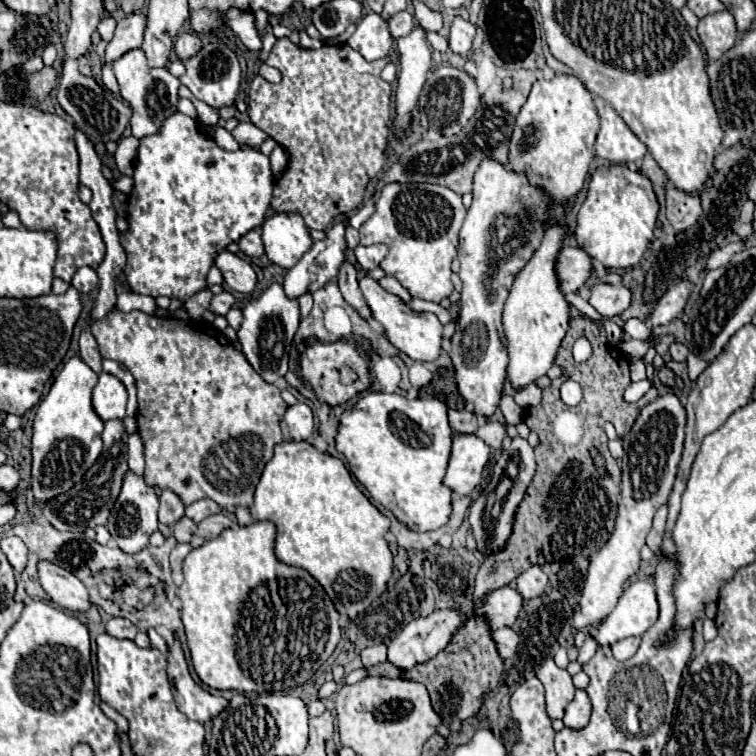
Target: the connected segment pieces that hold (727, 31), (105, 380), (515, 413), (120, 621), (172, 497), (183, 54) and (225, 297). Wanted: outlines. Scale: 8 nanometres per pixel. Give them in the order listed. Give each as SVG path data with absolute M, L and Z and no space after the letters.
M724 10L702 18L698 24L698 36L708 60L718 60L736 42L736 24L732 14Z
M106 372L98 376L98 384L92 390L92 408L104 422L126 416L126 398L124 384L116 376Z
M502 396L500 410L502 410L504 418L506 418L506 424L512 424L512 426L516 426L522 420L522 414L524 414L524 410L510 396Z
M110 618L110 620L106 622L106 632L108 632L110 636L114 636L114 638L134 640L138 628L136 628L130 620L126 620L126 618Z
M164 490L160 494L160 510L158 510L160 524L172 526L182 516L184 516L184 504L182 504L182 500L172 490Z
M186 32L186 34L180 34L176 40L174 40L174 54L178 60L188 60L192 56L196 56L202 48L202 42L200 38L194 34L194 32Z
M220 292L220 294L216 294L214 298L212 298L212 304L210 304L210 310L214 312L214 314L220 314L220 316L226 316L226 312L232 308L232 304L234 304L234 296L230 294L230 292Z

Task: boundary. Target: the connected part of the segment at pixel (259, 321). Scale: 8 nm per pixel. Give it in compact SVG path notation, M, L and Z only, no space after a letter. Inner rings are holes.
M272 284L260 298L252 300L244 310L244 322L238 330L238 340L242 344L242 352L246 354L252 368L268 382L274 384L288 370L288 352L294 332L298 330L300 310L298 300L288 298L282 284Z

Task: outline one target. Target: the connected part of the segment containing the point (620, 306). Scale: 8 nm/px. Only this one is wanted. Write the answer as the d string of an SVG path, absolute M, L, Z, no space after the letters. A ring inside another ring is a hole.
M594 284L590 288L590 306L594 306L604 318L614 318L622 314L630 306L632 292L624 286L610 286L610 284Z

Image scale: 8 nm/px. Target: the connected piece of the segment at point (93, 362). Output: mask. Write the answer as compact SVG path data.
M84 330L84 332L80 334L80 358L82 358L96 374L102 372L102 356L100 356L100 352L98 352L96 338L92 336L90 330Z

